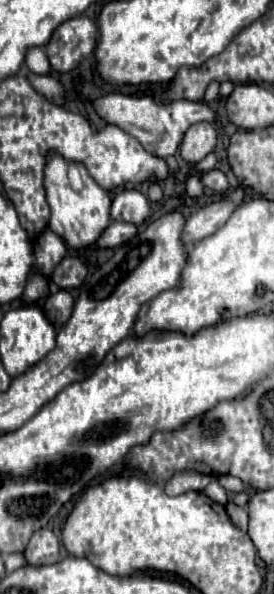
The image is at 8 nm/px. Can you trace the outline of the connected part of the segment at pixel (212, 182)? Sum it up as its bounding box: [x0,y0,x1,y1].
[201,170,229,194]

